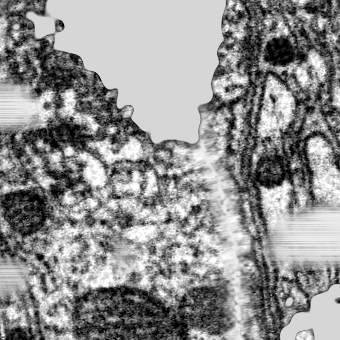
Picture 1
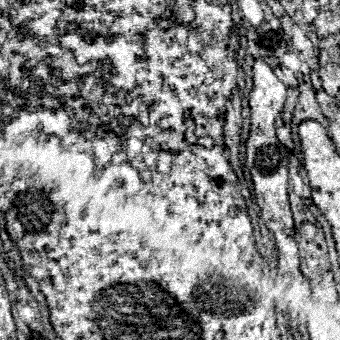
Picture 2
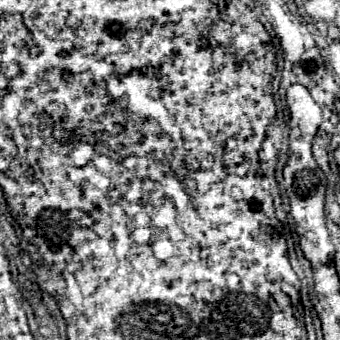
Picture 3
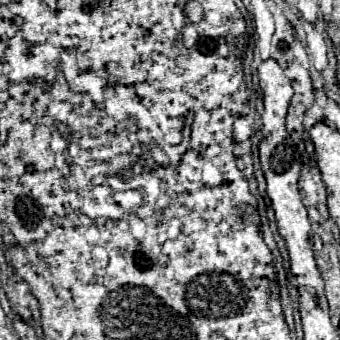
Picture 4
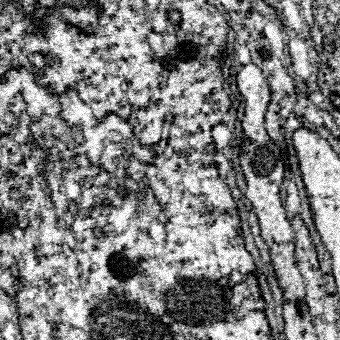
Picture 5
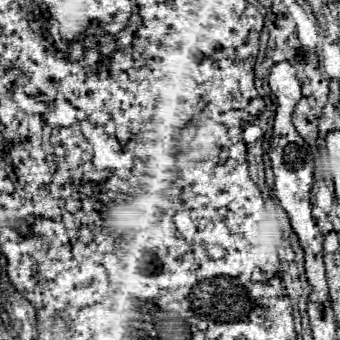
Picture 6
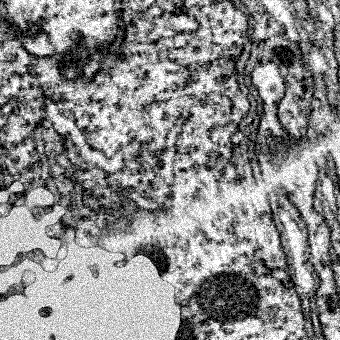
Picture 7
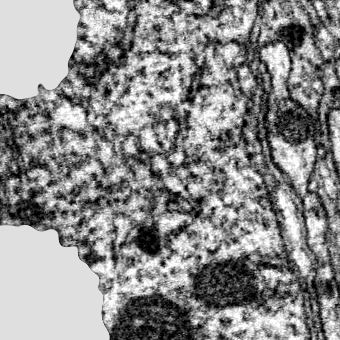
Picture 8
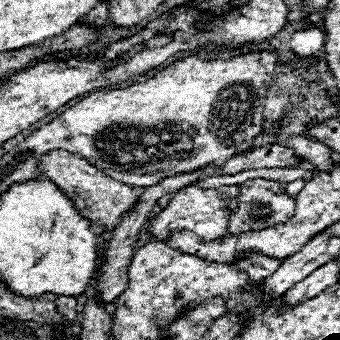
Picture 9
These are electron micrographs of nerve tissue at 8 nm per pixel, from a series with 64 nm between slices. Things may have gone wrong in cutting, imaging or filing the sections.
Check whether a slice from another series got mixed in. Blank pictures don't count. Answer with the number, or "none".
9

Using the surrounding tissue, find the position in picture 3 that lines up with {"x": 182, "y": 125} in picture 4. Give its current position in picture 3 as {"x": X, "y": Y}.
{"x": 210, "y": 146}

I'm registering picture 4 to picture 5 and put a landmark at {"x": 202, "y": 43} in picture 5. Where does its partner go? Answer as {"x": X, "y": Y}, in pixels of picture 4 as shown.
{"x": 223, "y": 37}

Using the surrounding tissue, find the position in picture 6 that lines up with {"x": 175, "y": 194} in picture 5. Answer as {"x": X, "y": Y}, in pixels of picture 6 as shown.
{"x": 202, "y": 189}

